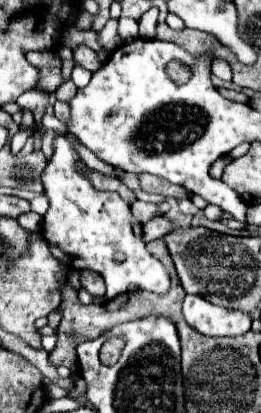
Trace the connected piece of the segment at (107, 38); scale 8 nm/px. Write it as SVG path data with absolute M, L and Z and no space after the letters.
M109 20L105 24L105 28L99 32L99 42L103 42L109 52L113 52L121 44L121 38L117 34L117 24L119 24L119 20Z

